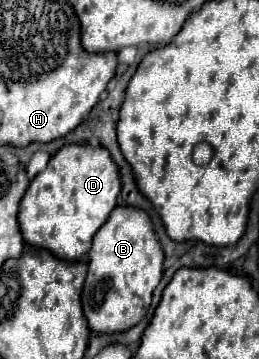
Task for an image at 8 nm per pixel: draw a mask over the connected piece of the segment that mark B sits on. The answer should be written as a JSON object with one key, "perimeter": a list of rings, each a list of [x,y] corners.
{"perimeter":[[[116,207],[110,213],[110,219],[100,227],[100,231],[94,235],[92,249],[88,253],[90,257],[90,275],[86,277],[84,291],[82,291],[82,309],[88,319],[88,325],[92,331],[98,333],[118,333],[134,327],[146,313],[152,301],[152,291],[158,287],[164,271],[164,253],[156,239],[154,225],[150,217],[138,209],[138,207]]]}

